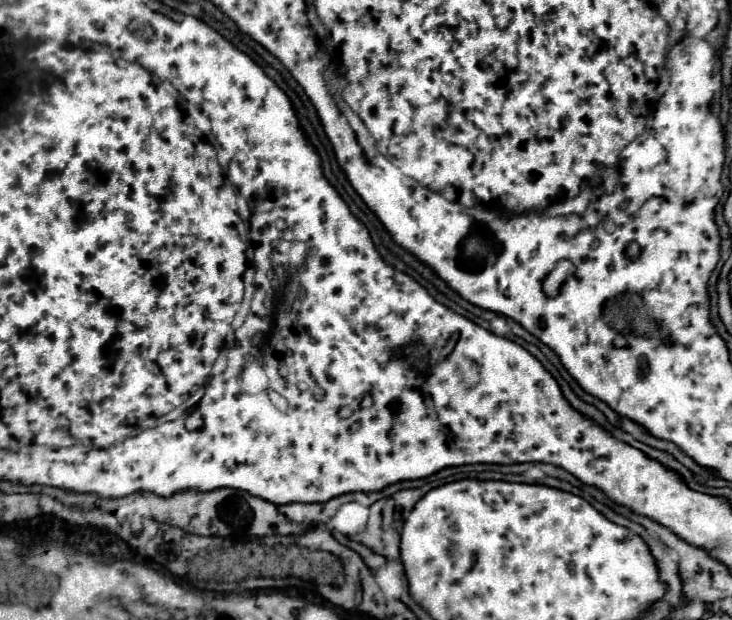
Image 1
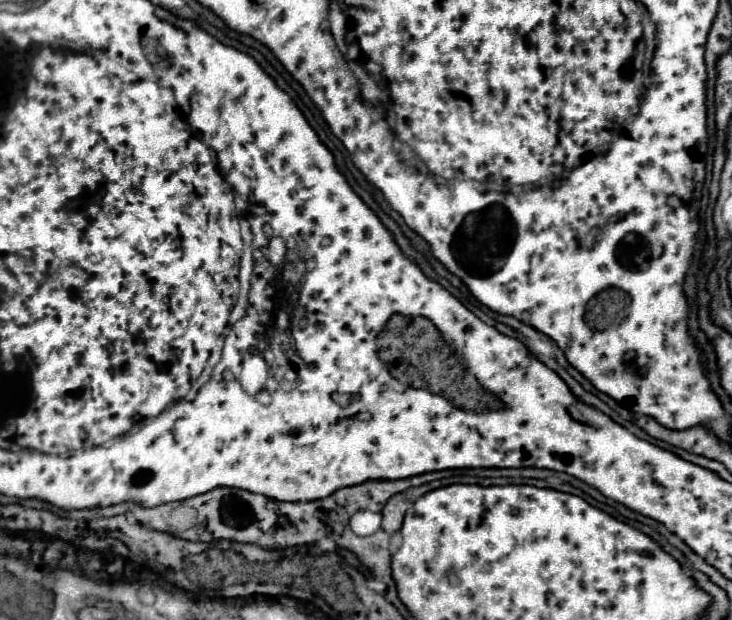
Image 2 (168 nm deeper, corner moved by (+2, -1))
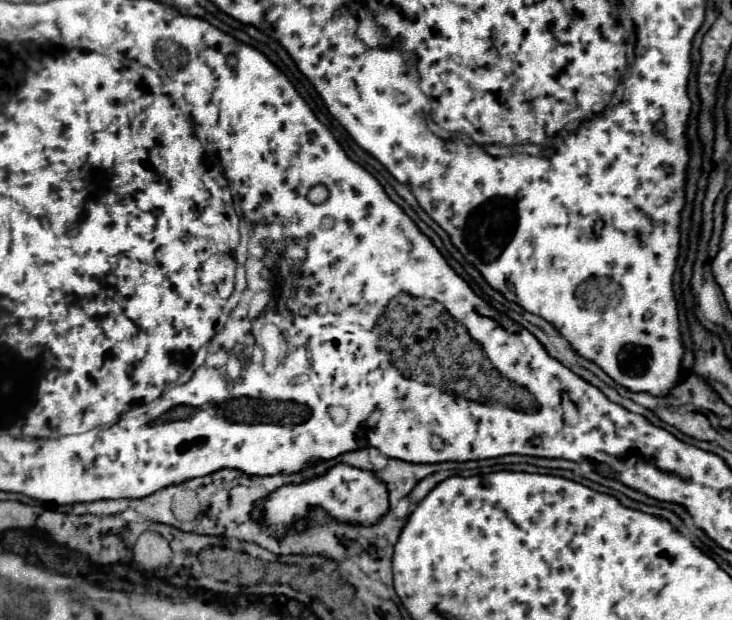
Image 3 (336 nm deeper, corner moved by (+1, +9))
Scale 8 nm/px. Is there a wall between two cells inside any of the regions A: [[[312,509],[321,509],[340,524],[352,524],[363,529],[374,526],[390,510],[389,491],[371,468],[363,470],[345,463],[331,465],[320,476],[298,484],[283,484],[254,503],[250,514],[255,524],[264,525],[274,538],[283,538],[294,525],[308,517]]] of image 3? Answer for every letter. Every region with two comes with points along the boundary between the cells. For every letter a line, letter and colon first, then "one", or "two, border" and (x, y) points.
A: one

